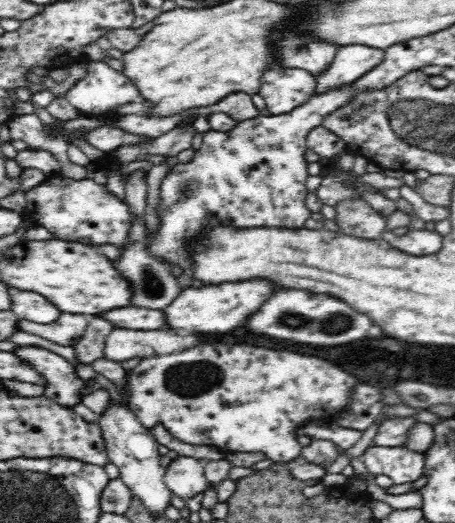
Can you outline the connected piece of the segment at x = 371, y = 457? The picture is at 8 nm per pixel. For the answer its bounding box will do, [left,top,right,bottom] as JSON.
[363,445,424,485]

